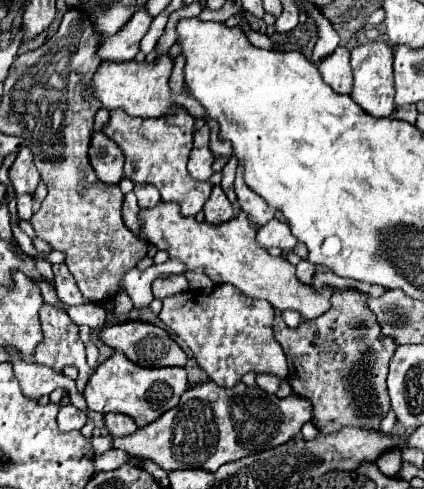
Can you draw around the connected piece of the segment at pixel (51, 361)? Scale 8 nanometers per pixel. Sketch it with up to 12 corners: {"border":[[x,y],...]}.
{"border":[[42,305],[44,341],[34,363],[78,370],[82,393],[92,370],[78,325],[62,309]]}

